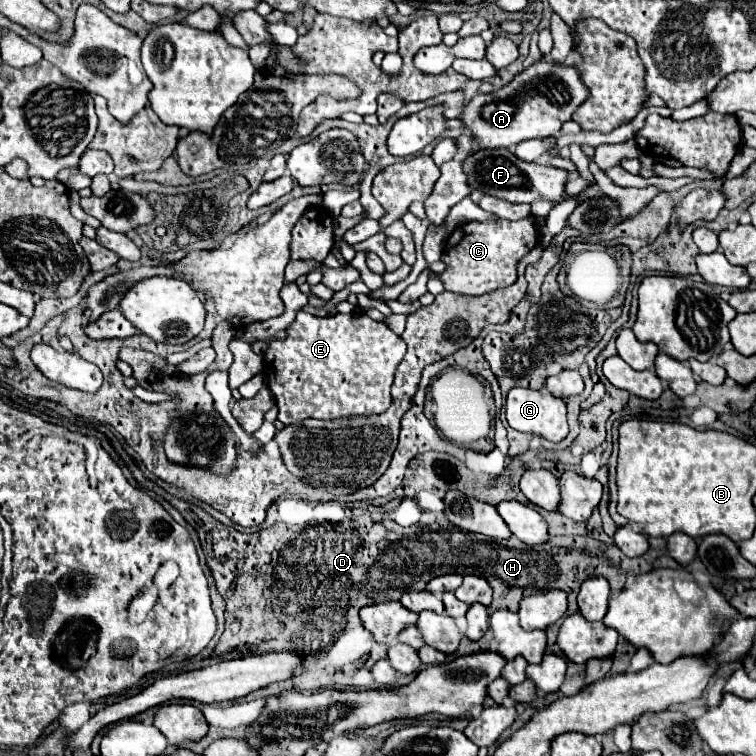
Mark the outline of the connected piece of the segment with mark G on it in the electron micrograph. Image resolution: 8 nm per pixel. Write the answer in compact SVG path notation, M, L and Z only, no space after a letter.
M515 386L507 394L507 422L519 432L529 432L551 442L567 436L565 400L549 392Z

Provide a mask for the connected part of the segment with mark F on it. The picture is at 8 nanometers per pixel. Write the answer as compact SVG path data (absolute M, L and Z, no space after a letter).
M507 148L495 150L477 150L463 160L463 172L467 174L467 182L471 190L481 190L483 194L507 200L507 202L535 202L535 200L561 200L563 184L567 172L561 168L553 168L549 164L525 162L517 158Z

